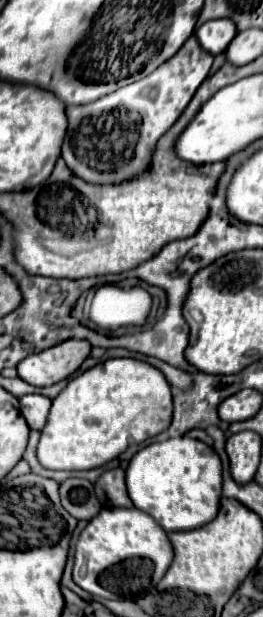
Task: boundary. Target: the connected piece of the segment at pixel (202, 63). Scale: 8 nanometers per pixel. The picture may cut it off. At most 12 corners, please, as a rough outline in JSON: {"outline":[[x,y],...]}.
{"outline":[[190,36],[150,76],[68,106],[62,158],[76,176],[118,184],[208,78]]}

